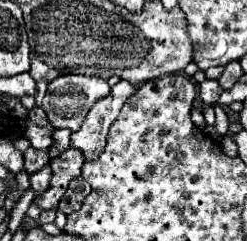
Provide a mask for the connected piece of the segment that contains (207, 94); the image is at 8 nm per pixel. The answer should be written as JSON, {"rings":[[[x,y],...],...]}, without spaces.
{"rings":[[[203,80],[199,84],[199,98],[205,106],[215,106],[223,88],[217,84],[217,80]]]}

